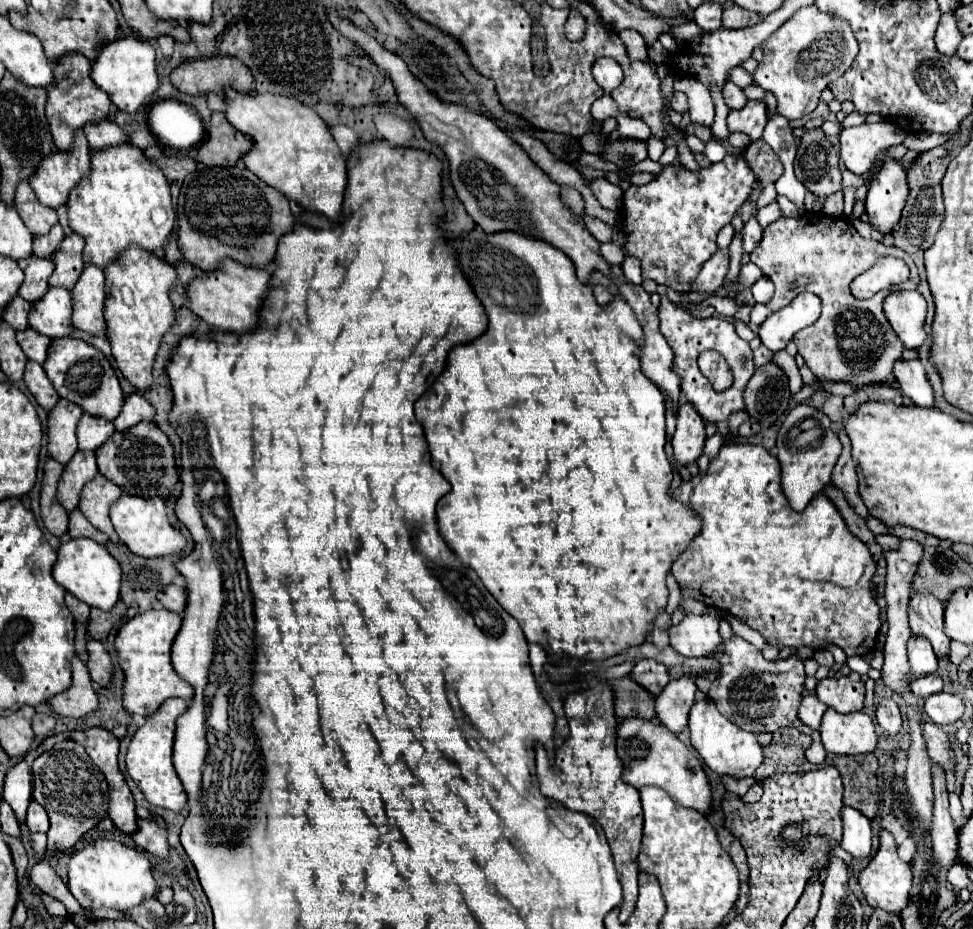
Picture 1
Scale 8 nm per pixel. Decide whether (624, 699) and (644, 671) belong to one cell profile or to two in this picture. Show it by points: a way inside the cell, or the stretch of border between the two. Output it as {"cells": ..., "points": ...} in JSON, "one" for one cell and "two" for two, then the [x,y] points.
{"cells":"two","points":[[630,676],[635,682],[638,682],[649,692],[652,692],[653,696],[656,697]]}

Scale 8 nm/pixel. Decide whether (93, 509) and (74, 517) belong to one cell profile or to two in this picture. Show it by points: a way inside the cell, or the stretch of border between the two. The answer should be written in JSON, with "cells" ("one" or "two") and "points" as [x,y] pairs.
{"cells":"two","points":[[78,509],[97,530],[104,532],[108,536],[109,542]]}

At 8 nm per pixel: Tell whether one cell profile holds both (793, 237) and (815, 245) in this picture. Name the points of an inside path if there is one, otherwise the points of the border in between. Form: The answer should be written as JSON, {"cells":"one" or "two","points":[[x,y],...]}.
{"cells":"one","points":[[804,245]]}

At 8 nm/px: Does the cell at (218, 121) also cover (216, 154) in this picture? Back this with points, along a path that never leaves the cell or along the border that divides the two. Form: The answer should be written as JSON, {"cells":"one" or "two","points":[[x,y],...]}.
{"cells":"one","points":[[216,137]]}

